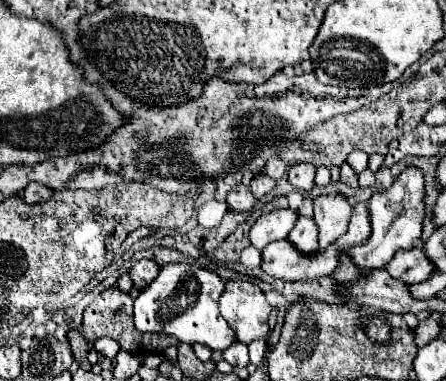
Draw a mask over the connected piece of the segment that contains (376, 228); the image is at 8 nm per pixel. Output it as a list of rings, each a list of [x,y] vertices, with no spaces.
[[[408,167],[400,177],[396,177],[390,189],[376,191],[368,201],[370,213],[370,239],[362,245],[350,247],[346,251],[352,263],[360,269],[378,269],[386,267],[386,263],[394,257],[398,249],[412,249],[414,241],[420,239],[422,219],[424,219],[424,177],[416,167]]]

